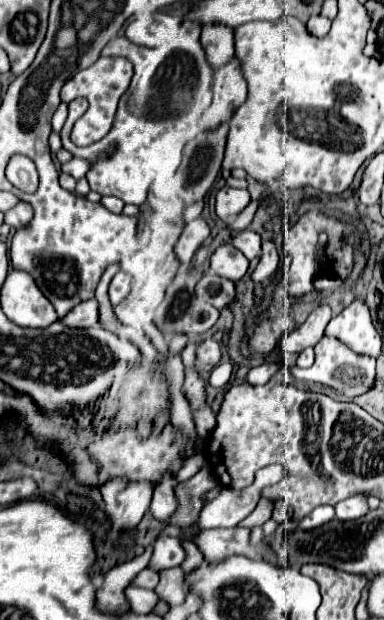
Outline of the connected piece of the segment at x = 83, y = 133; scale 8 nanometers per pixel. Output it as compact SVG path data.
M99 57L97 63L93 63L91 67L75 73L61 89L61 101L63 103L71 103L77 97L85 97L89 101L89 109L87 113L81 117L81 121L75 123L71 139L75 141L75 145L91 145L95 141L99 141L101 137L105 137L105 133L111 131L113 121L115 121L115 113L117 113L117 105L119 105L119 97L123 97L123 93L129 89L133 77L133 65L131 61L125 61L123 57Z

